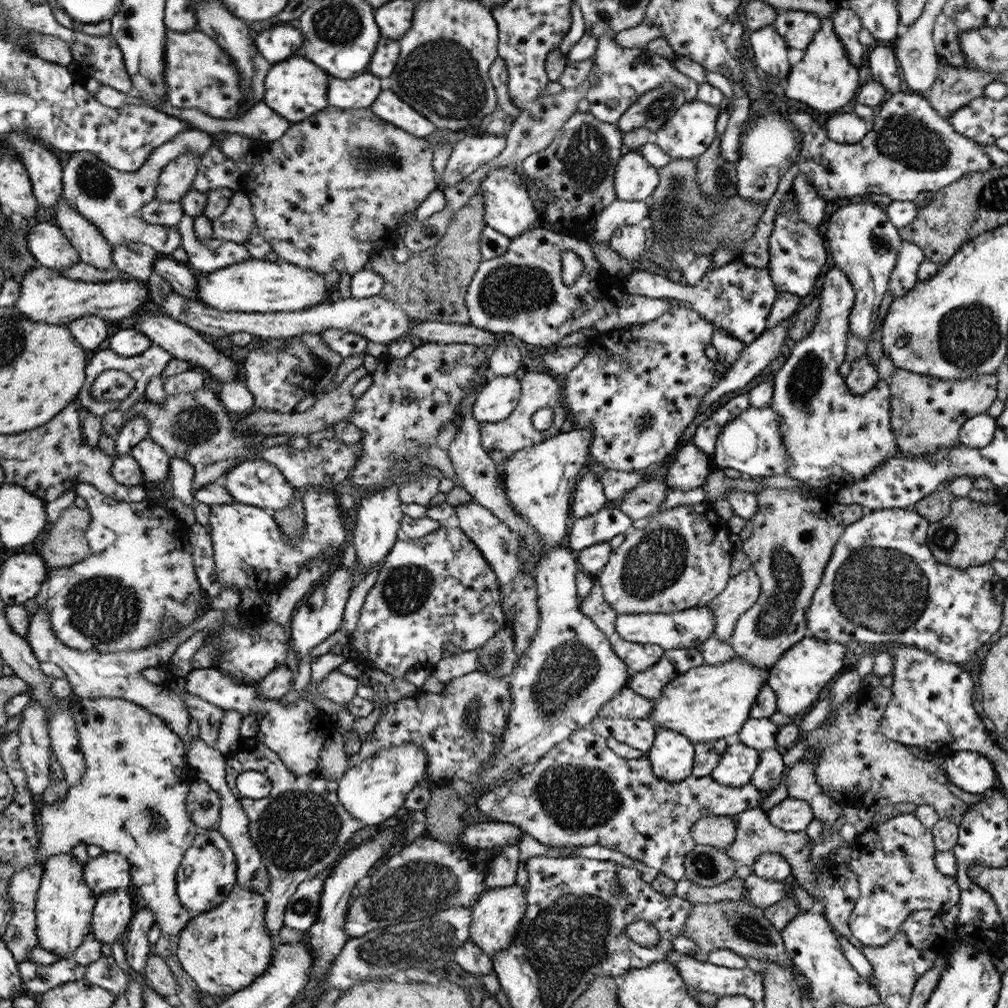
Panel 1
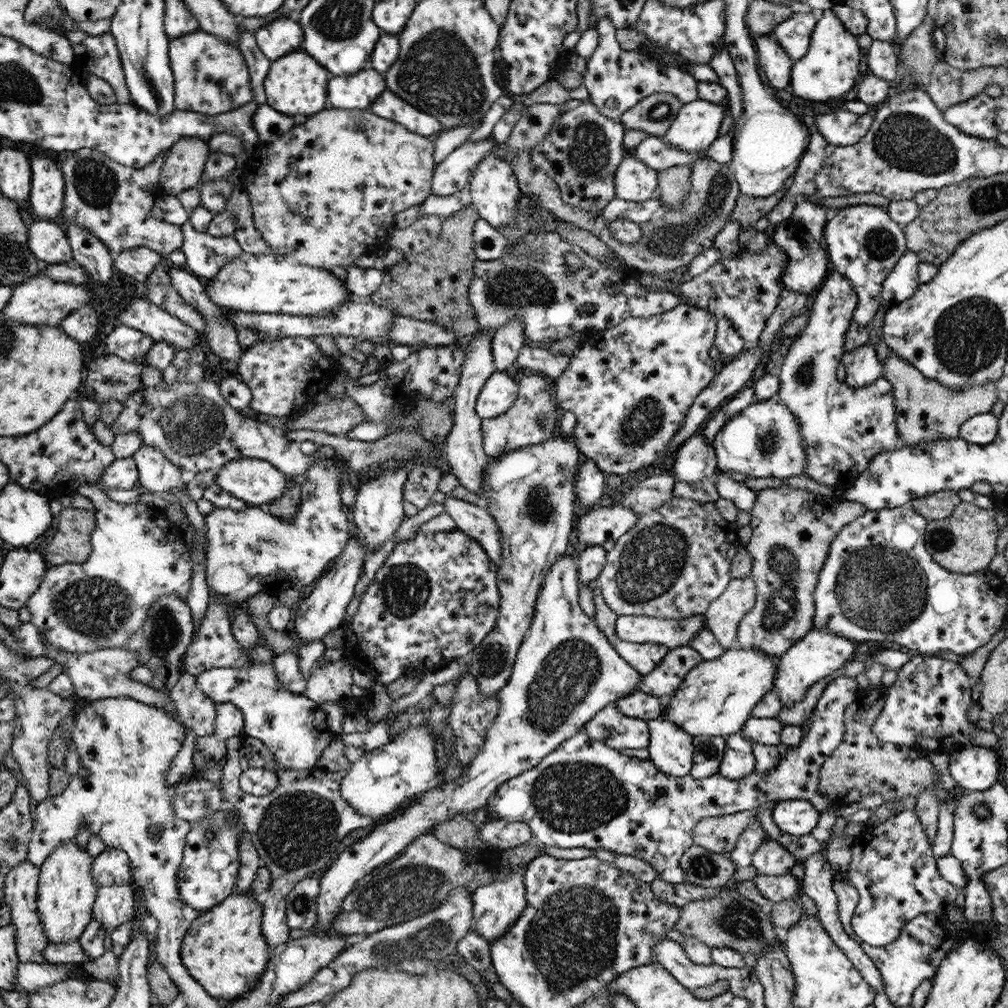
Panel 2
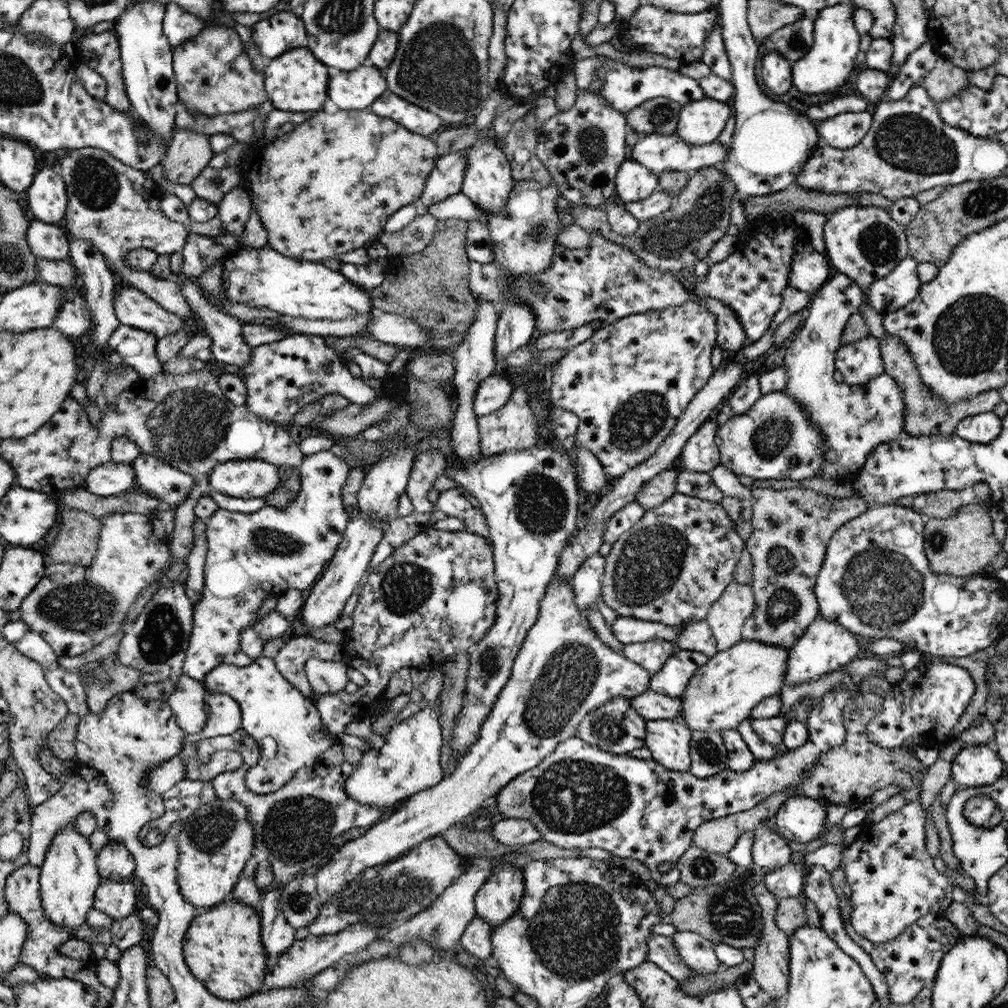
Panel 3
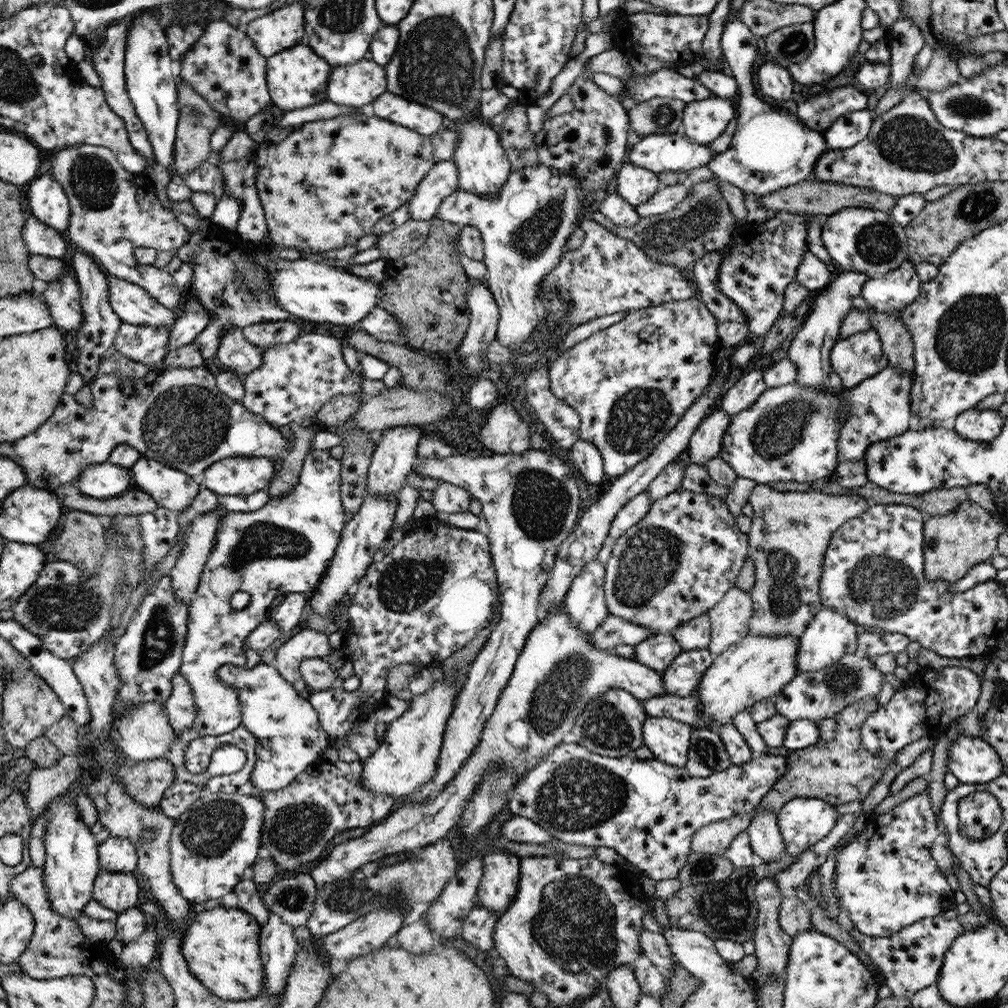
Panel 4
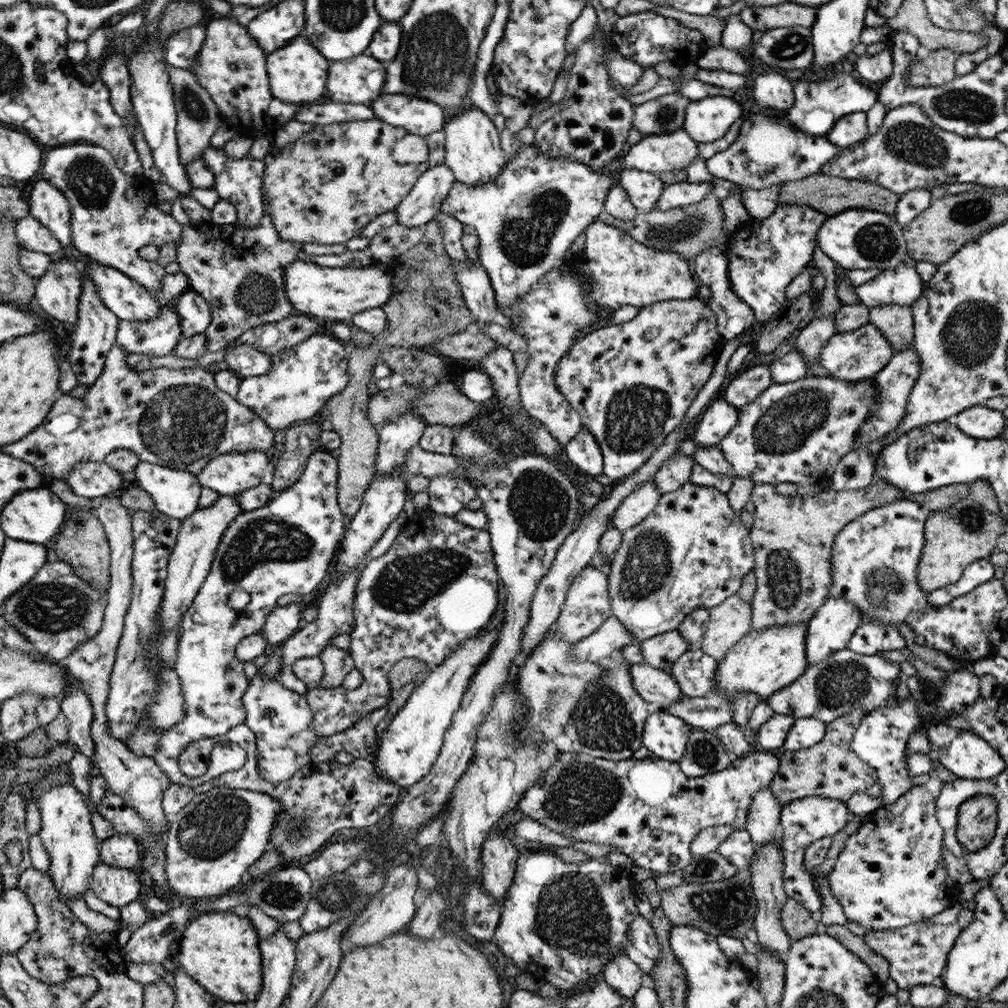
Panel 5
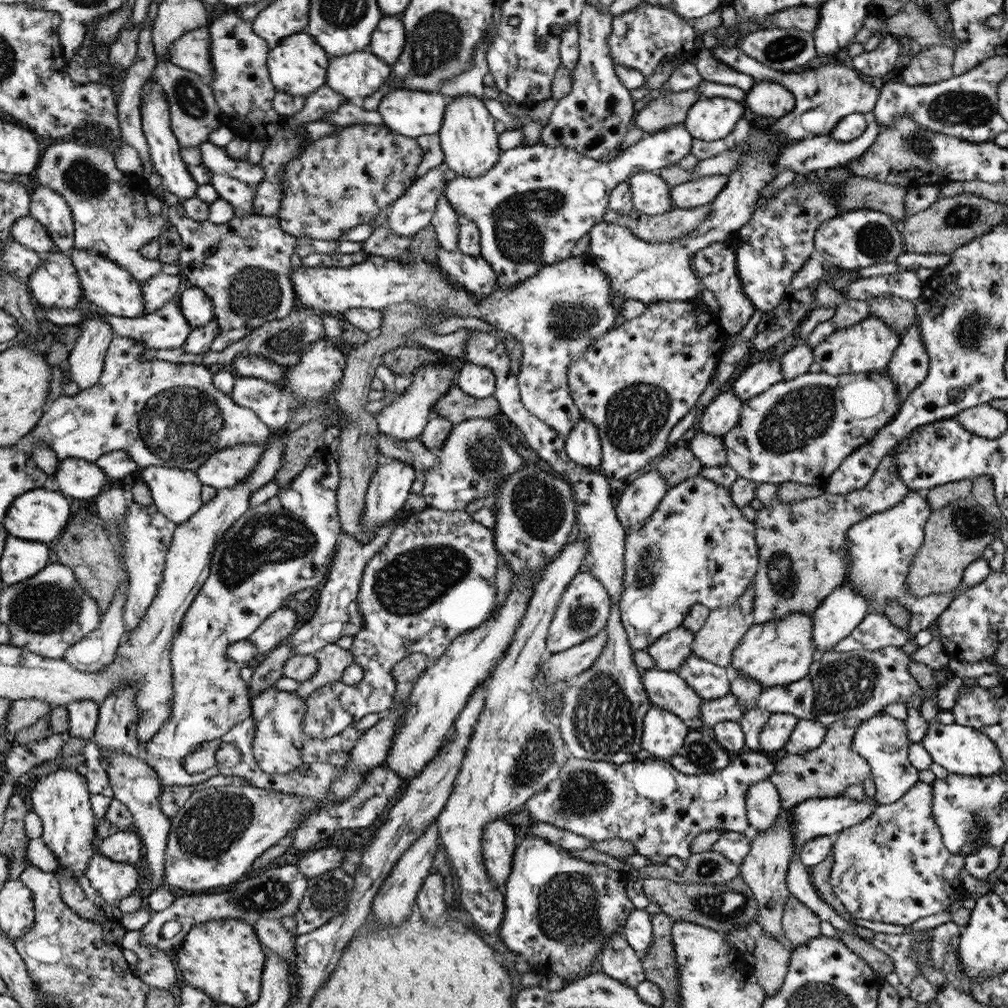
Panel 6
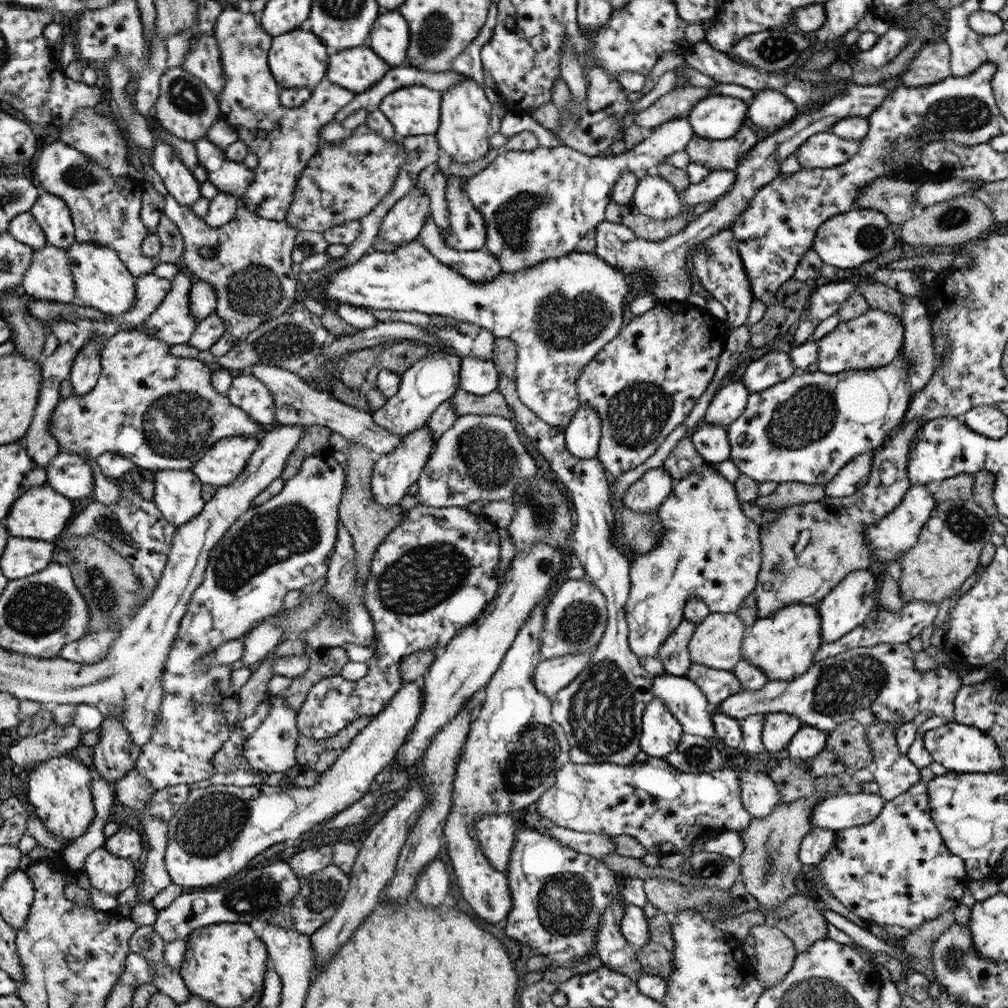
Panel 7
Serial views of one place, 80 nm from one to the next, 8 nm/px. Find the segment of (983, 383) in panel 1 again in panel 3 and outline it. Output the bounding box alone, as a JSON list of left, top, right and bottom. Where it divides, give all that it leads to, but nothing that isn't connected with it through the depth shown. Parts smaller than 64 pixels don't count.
[880,334,1000,436]

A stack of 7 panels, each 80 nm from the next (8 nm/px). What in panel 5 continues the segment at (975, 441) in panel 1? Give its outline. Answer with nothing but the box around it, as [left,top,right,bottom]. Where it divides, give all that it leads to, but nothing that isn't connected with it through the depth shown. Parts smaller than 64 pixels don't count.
[955,404,1006,440]

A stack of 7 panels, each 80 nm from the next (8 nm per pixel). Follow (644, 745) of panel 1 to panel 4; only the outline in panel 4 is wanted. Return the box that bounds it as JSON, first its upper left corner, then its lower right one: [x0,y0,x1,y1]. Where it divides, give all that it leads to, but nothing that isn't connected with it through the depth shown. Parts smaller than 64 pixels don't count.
[572,689,648,756]

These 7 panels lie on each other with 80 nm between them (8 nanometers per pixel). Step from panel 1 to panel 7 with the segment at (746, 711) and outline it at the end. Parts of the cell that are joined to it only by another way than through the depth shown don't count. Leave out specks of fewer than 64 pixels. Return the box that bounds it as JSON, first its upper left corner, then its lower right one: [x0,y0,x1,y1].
[742,604,823,681]

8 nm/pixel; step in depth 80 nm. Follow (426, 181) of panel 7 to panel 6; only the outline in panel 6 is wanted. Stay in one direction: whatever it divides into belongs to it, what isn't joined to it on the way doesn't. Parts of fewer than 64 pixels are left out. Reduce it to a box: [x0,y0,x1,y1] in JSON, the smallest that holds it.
[431,188,458,252]

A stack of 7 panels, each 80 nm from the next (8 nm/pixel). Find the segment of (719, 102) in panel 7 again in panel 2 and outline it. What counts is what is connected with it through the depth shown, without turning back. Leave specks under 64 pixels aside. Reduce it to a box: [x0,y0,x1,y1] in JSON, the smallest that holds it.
[660,98,725,152]

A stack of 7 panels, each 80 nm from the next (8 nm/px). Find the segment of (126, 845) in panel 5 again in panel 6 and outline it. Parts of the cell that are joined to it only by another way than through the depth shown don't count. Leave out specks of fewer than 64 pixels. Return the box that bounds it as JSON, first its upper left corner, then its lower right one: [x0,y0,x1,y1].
[98,829,142,864]

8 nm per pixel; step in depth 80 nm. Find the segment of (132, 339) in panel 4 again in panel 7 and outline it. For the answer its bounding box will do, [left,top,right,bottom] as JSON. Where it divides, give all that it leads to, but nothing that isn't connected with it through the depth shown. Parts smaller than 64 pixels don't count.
[136,264,198,345]

